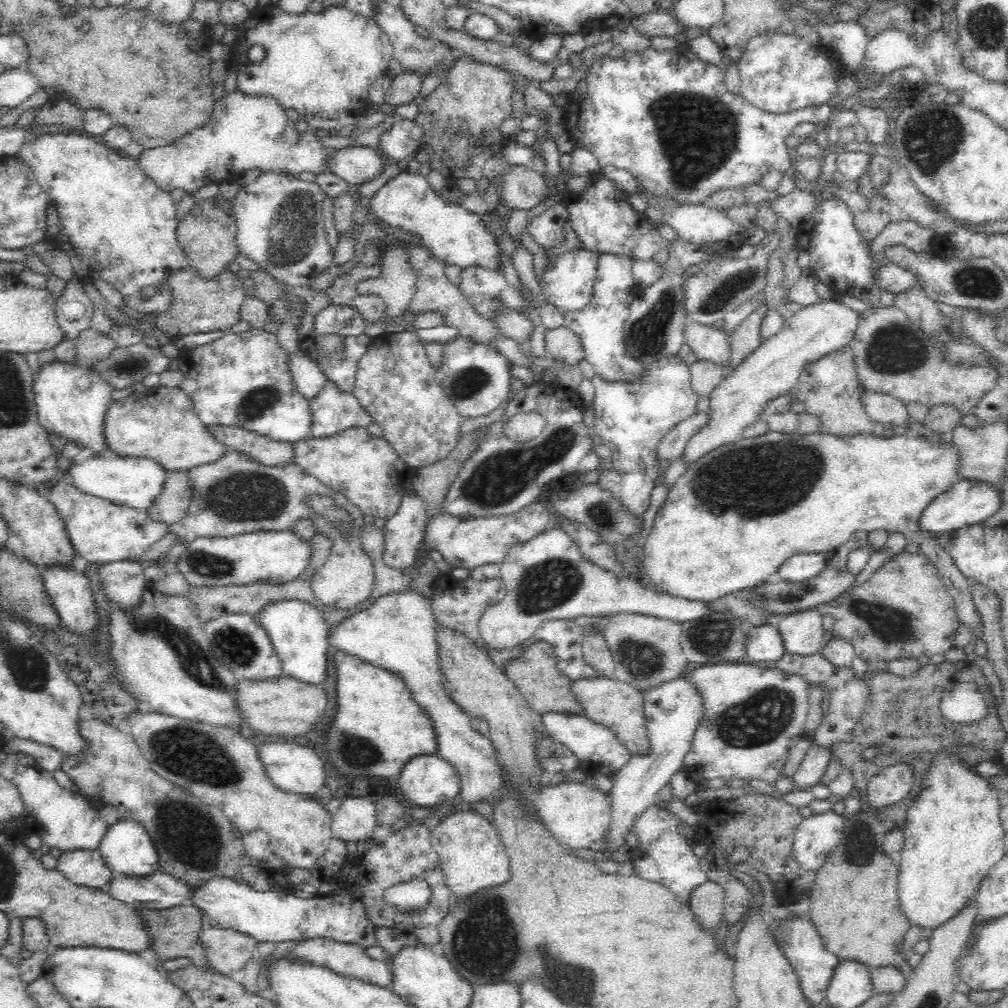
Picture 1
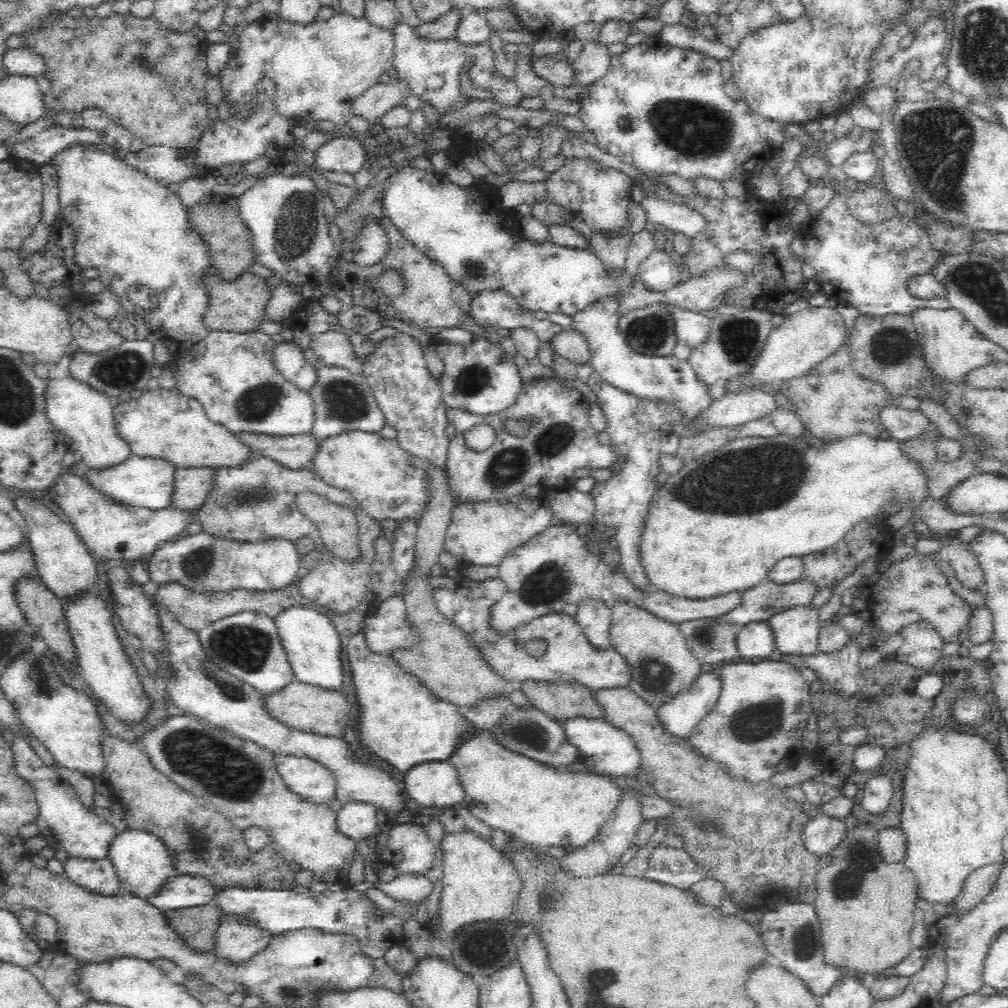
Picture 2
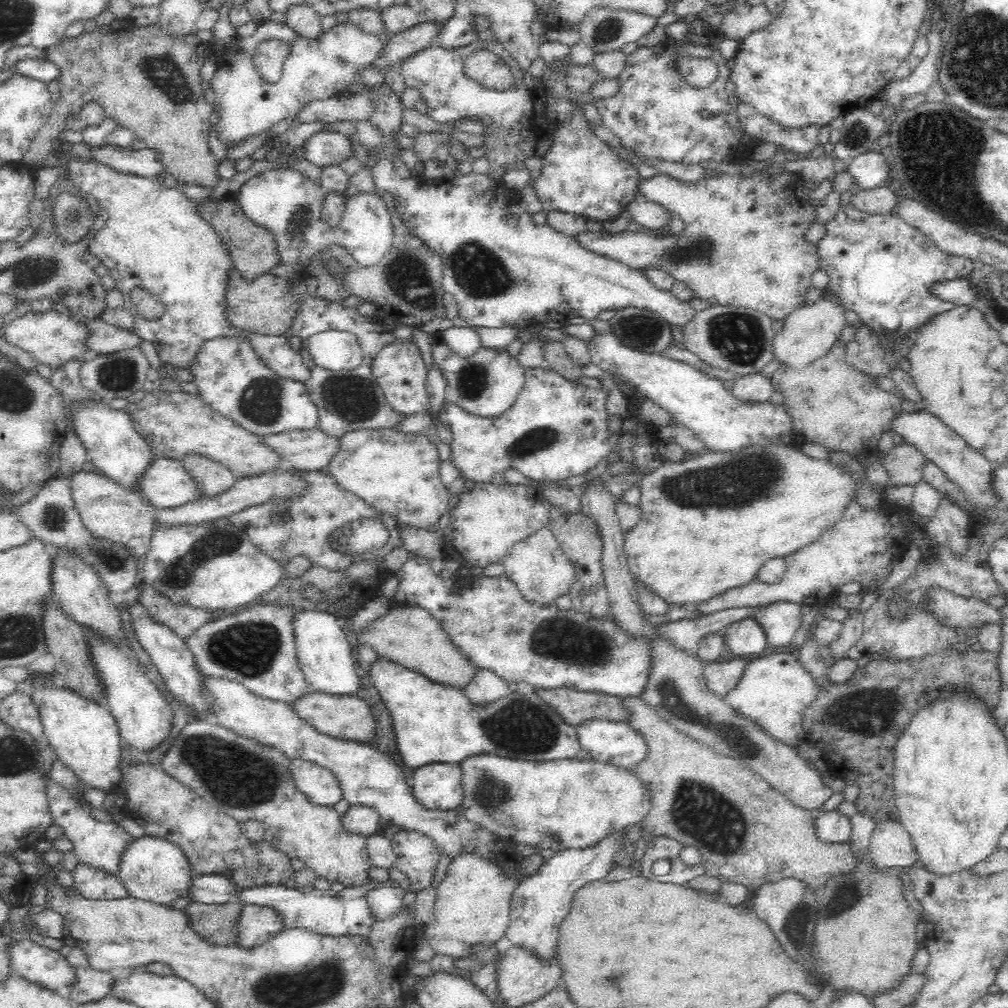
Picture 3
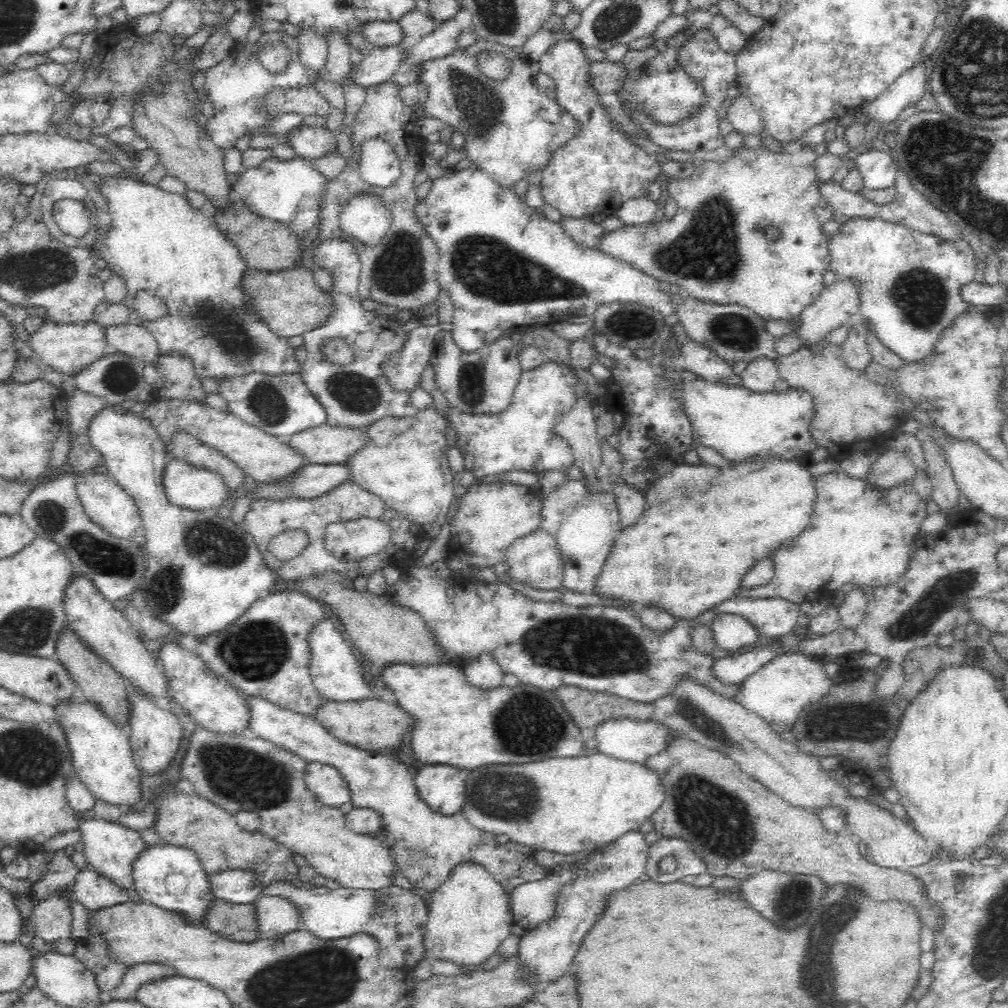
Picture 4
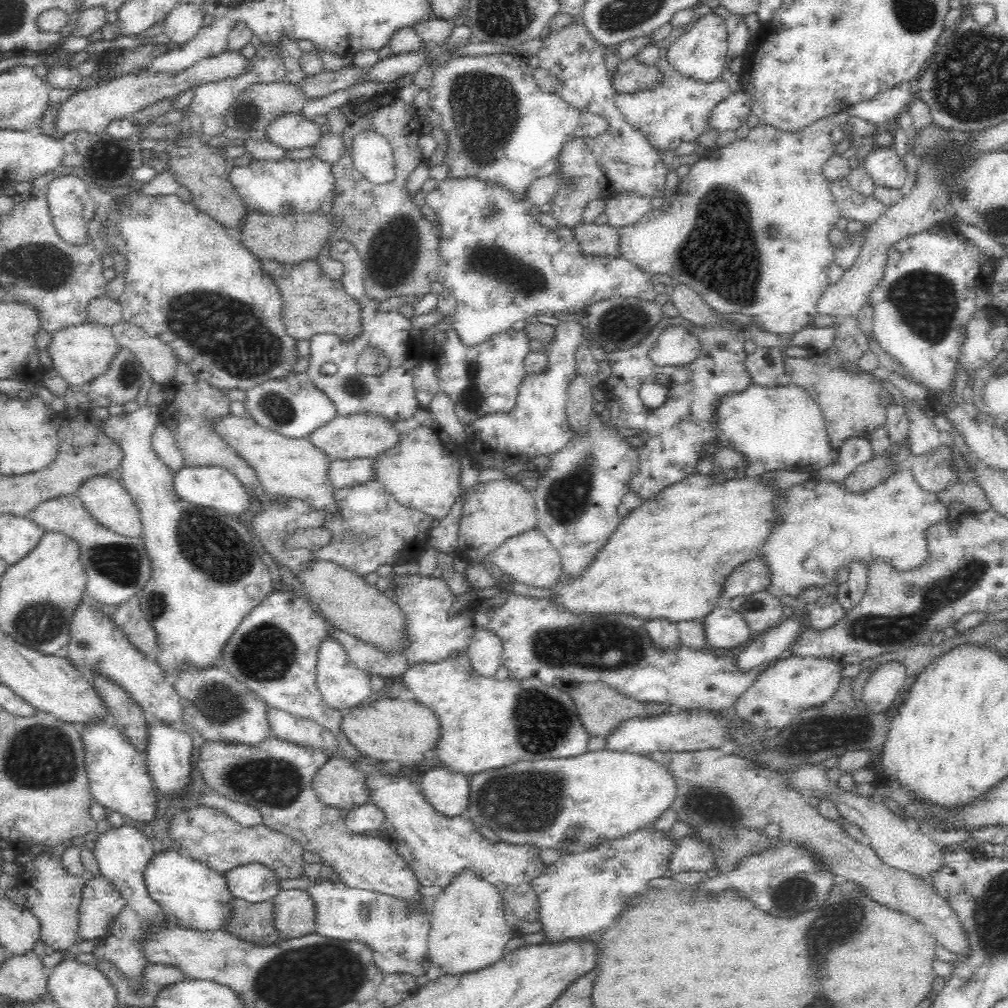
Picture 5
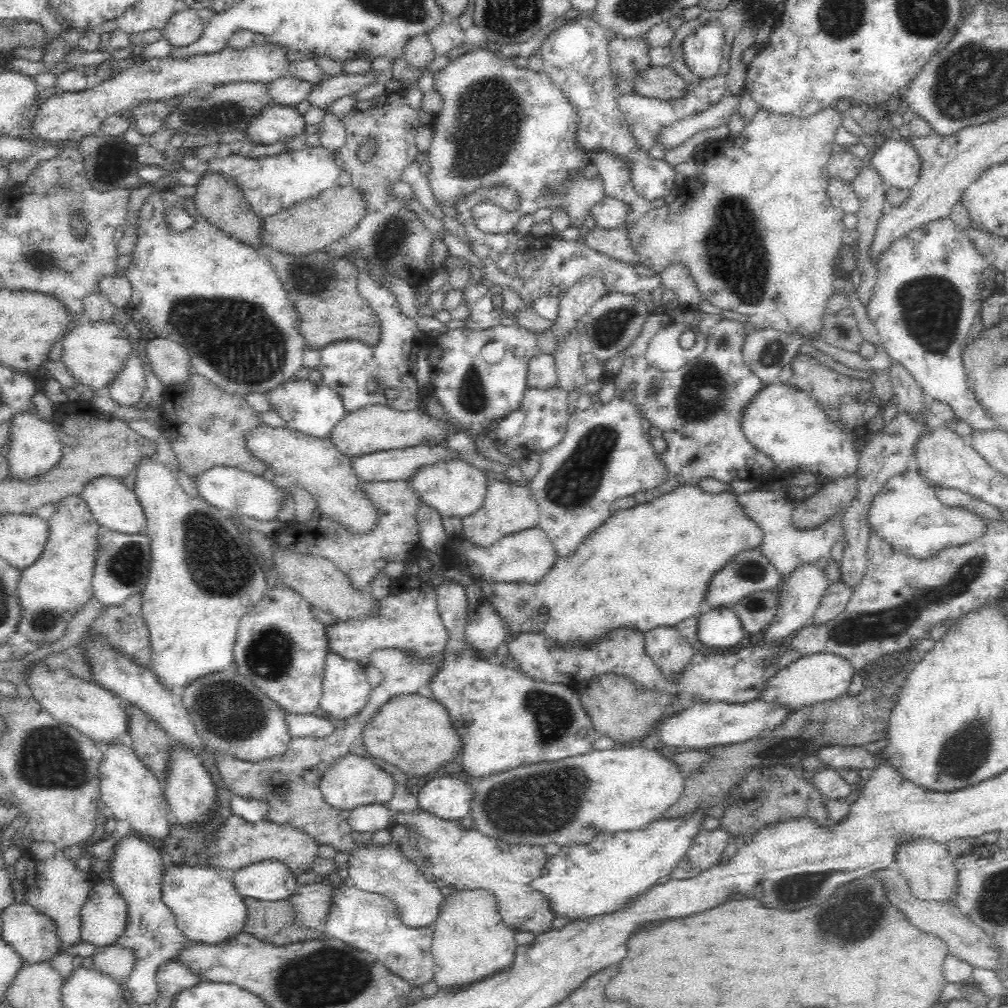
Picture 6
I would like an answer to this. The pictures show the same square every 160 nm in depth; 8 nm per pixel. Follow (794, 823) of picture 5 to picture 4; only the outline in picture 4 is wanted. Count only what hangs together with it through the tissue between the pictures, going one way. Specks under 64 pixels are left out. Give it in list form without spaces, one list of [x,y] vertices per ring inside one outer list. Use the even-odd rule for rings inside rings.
[[[677,735],[676,740],[672,740],[672,743],[673,744],[666,751],[663,751],[654,757],[650,757],[645,761],[646,767],[654,769],[654,771],[660,775],[660,779],[662,779],[662,783],[664,783],[665,794],[662,806],[657,808],[656,812],[650,816],[649,820],[652,821],[654,831],[657,832],[660,837],[664,836],[686,839],[686,841],[691,844],[693,851],[696,852],[696,854],[698,854],[698,856],[700,856],[707,864],[708,871],[712,876],[731,876],[732,878],[740,880],[747,877],[749,874],[752,874],[754,871],[766,869],[792,871],[792,873],[800,873],[804,875],[818,875],[822,878],[822,881],[827,884],[827,886],[838,884],[838,882],[858,886],[858,888],[862,888],[862,892],[866,894],[866,898],[875,901],[876,903],[902,902],[903,904],[907,904],[908,906],[911,906],[911,908],[914,909],[914,912],[920,917],[922,926],[930,928],[930,932],[936,933],[944,930],[944,924],[946,924],[946,913],[942,911],[942,905],[935,902],[935,900],[929,896],[929,892],[927,892],[926,885],[924,885],[924,881],[922,881],[922,879],[916,877],[916,875],[913,875],[910,871],[901,871],[874,864],[860,853],[857,839],[851,836],[846,830],[830,831],[826,829],[826,827],[822,824],[820,817],[817,815],[817,811],[792,806],[792,804],[786,802],[783,798],[780,798],[780,796],[764,787],[761,782],[758,782],[749,774],[742,772],[740,765],[738,765],[738,763],[736,763],[732,758],[729,758],[726,754],[723,754],[723,752],[707,748],[696,741],[686,738],[685,736],[678,737]]]

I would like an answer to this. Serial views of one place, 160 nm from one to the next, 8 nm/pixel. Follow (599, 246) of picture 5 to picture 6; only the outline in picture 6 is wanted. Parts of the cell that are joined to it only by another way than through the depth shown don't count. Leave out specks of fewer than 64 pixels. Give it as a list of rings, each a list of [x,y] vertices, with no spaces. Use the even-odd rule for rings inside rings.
[[[595,226],[592,232],[585,236],[584,241],[590,248],[603,252],[610,258],[634,266],[640,263],[640,254],[634,251],[630,243],[630,235],[622,226],[612,230]]]

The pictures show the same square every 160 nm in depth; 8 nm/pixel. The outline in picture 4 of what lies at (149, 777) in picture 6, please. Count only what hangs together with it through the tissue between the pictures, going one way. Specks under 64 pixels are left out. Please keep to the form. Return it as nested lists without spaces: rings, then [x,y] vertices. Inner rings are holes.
[[[86,700],[84,702],[70,702],[70,704],[60,704],[54,706],[58,721],[62,723],[70,749],[73,751],[73,764],[76,769],[77,778],[86,786],[96,800],[104,800],[114,806],[136,806],[142,800],[142,770],[137,765],[137,760],[133,755],[133,748],[130,742],[130,727],[120,726],[110,718],[104,716],[98,707]]]

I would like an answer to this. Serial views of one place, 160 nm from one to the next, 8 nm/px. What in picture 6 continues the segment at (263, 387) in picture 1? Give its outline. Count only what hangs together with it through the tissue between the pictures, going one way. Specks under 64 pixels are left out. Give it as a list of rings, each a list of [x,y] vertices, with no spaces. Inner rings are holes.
[[[309,379],[288,380],[278,390],[266,394],[270,410],[276,411],[286,422],[286,428],[300,431],[321,439],[328,438],[334,428],[347,416],[344,401],[340,395],[323,383],[318,384]]]

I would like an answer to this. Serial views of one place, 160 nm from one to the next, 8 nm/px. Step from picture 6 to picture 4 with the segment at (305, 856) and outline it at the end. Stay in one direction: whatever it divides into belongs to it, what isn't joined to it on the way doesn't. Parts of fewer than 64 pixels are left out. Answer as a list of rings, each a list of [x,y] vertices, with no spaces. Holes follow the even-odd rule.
[[[174,786],[168,792],[162,792],[154,806],[158,806],[157,818],[153,827],[166,840],[195,851],[204,870],[214,875],[226,870],[244,868],[254,872],[260,883],[269,885],[276,881],[292,882],[298,877],[298,866],[294,862],[293,850],[258,831],[244,830],[235,821],[234,815],[196,793],[182,793]]]

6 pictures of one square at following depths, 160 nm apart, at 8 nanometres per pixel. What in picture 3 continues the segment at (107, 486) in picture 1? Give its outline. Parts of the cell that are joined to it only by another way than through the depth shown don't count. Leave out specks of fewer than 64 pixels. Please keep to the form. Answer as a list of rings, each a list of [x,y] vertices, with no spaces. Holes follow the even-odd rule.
[[[156,458],[142,476],[142,496],[150,505],[169,510],[204,497],[204,491],[181,460]]]

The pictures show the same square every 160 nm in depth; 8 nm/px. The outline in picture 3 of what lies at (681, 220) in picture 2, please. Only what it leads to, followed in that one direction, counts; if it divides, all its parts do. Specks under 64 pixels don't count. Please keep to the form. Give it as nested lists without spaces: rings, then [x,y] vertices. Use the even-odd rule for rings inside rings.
[[[640,192],[634,196],[631,202],[628,202],[625,212],[638,226],[648,228],[648,230],[652,228],[658,233],[666,231],[673,220],[673,212],[662,208],[660,204],[649,200]]]

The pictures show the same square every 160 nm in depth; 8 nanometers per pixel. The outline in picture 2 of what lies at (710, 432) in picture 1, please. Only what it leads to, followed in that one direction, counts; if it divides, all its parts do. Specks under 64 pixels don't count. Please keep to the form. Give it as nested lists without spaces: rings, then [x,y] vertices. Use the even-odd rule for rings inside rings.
[[[809,306],[783,318],[782,324],[773,329],[756,366],[735,379],[726,381],[727,391],[759,387],[760,384],[777,385],[785,378],[801,377],[818,363],[834,354],[848,340],[841,314],[832,306]]]

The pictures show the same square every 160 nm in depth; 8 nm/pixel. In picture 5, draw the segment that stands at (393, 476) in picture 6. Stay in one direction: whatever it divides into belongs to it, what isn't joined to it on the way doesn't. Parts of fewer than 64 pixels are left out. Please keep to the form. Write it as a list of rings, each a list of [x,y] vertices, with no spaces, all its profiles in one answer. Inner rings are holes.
[[[376,457],[335,460],[330,464],[334,488],[342,489],[376,479]]]

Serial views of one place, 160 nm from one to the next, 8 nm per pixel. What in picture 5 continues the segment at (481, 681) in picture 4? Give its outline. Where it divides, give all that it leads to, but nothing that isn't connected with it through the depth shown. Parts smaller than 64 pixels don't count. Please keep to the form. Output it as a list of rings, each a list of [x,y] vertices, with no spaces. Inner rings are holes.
[[[476,628],[470,636],[467,654],[472,662],[472,667],[479,674],[494,676],[503,658],[501,637],[490,628]]]

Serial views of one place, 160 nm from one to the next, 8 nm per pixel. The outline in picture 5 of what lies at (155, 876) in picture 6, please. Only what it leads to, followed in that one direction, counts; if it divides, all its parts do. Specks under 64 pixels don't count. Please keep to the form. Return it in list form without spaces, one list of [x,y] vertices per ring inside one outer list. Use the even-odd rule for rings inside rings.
[[[129,822],[119,828],[109,827],[105,832],[100,833],[93,854],[97,860],[100,874],[114,885],[114,889],[118,890],[118,893],[126,900],[126,906],[118,914],[113,931],[102,940],[96,941],[92,954],[95,959],[104,957],[116,964],[120,972],[124,973],[129,980],[132,993],[141,995],[146,966],[150,963],[144,953],[144,942],[150,934],[166,930],[172,921],[162,906],[149,896],[149,888],[146,887],[146,881],[144,881],[146,868],[155,856],[152,842]]]

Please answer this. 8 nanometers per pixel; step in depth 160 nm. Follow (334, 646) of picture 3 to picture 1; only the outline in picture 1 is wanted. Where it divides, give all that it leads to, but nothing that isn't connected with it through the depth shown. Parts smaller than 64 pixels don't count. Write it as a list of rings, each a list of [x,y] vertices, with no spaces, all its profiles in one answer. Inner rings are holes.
[[[278,600],[264,606],[265,612],[257,620],[264,625],[272,640],[283,675],[309,684],[326,682],[328,670],[328,648],[330,648],[332,626],[325,622],[324,614],[306,601]]]

